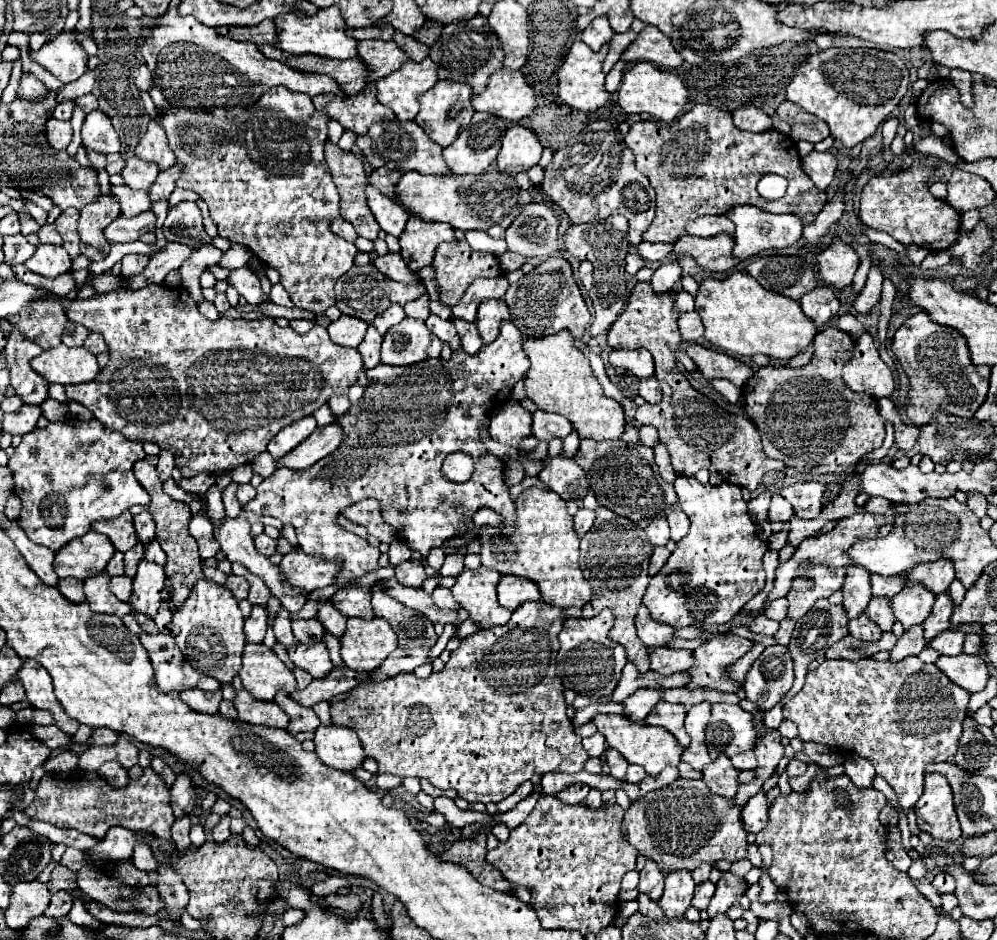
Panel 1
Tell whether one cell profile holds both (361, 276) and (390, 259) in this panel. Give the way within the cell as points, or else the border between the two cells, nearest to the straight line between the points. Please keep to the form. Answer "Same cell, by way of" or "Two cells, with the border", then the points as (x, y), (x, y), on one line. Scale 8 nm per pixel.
Two cells, with the border (373, 263), (378, 271), (381, 271), (390, 279), (398, 280), (399, 282), (405, 281), (406, 283), (423, 282)

